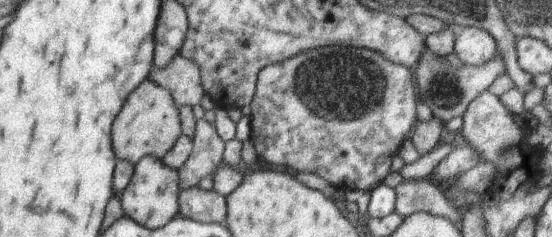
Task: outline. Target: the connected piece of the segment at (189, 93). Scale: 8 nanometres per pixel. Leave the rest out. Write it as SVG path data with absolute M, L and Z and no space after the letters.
M181 54L175 55L166 67L155 68L149 80L155 80L155 84L159 86L166 86L172 92L179 108L199 104L206 94L202 81L202 69L195 61Z

